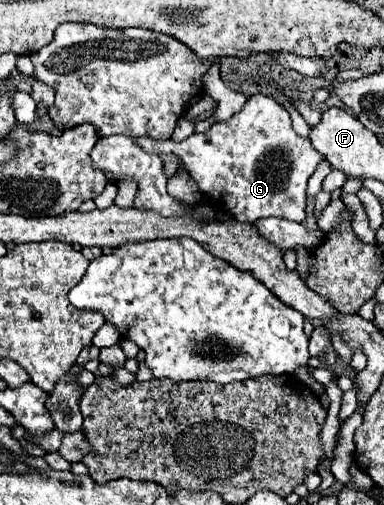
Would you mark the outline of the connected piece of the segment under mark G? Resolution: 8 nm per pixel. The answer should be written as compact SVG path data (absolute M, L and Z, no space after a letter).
M262 93L252 95L232 119L218 121L208 131L194 133L184 141L156 141L152 137L136 137L134 141L154 155L178 155L200 191L232 211L232 217L240 223L254 223L262 217L284 217L302 223L306 183L324 161L324 157L312 147L310 139L300 137L292 129L288 111Z

